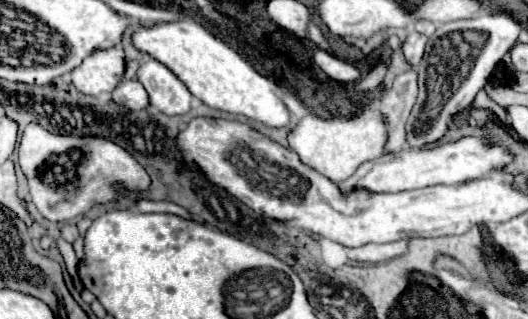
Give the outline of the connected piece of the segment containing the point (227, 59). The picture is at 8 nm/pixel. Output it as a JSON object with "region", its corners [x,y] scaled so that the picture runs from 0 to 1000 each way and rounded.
{"region":[[[350,56],[324,75],[263,88],[252,107],[252,138],[328,219],[354,263],[362,295],[396,339],[456,357],[509,401],[540,401],[547,389],[547,345],[528,295],[528,263],[509,238],[494,238],[449,157],[403,113],[377,69]]]}

